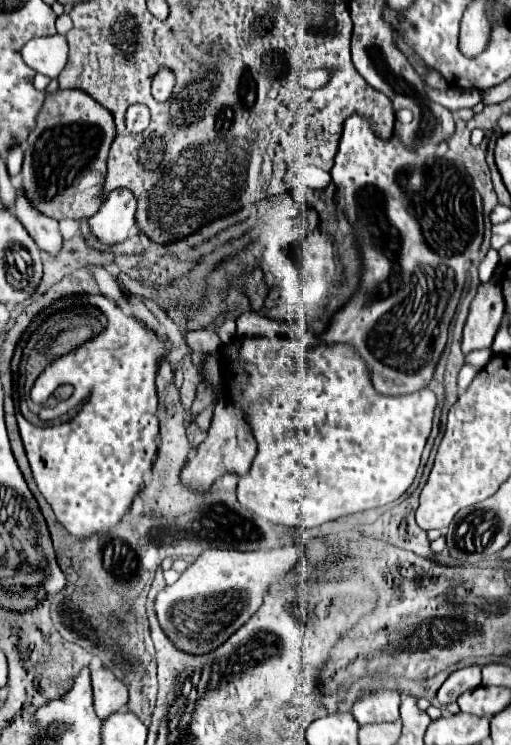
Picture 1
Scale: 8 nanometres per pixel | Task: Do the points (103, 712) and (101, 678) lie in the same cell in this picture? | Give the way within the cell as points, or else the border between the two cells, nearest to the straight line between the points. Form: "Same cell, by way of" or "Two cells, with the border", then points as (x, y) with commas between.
Same cell, by way of (106, 695)

